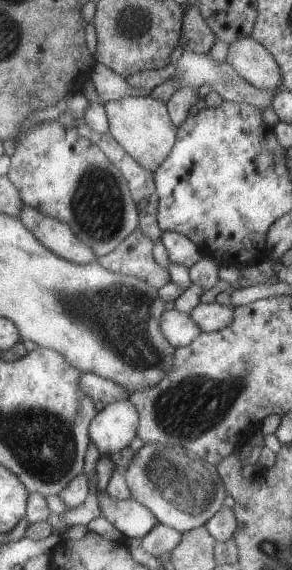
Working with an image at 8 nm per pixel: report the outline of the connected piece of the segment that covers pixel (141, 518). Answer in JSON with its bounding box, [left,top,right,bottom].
[96,489,159,538]

